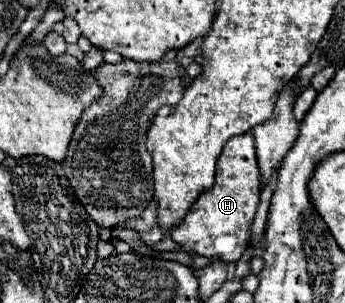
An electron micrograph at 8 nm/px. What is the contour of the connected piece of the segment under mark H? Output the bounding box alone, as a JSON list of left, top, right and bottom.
[171,134,259,262]

